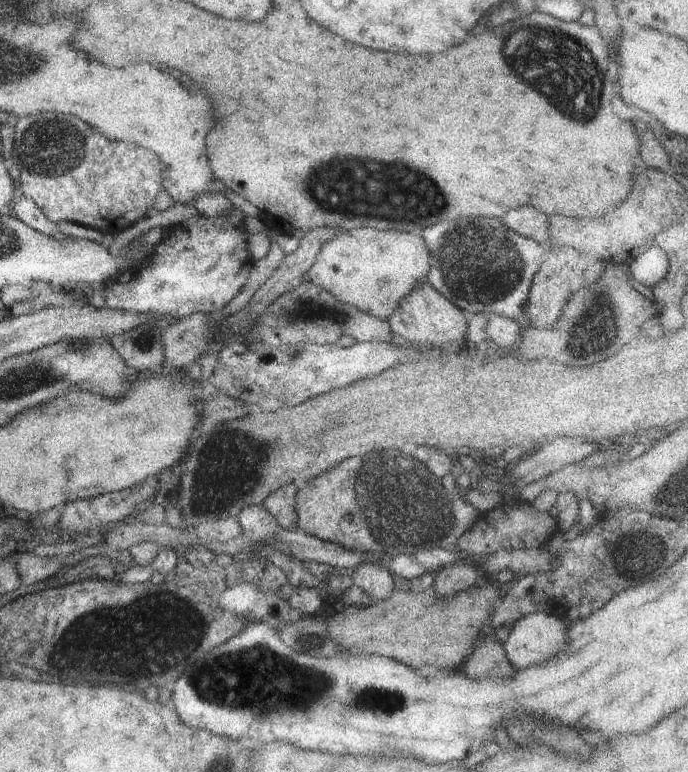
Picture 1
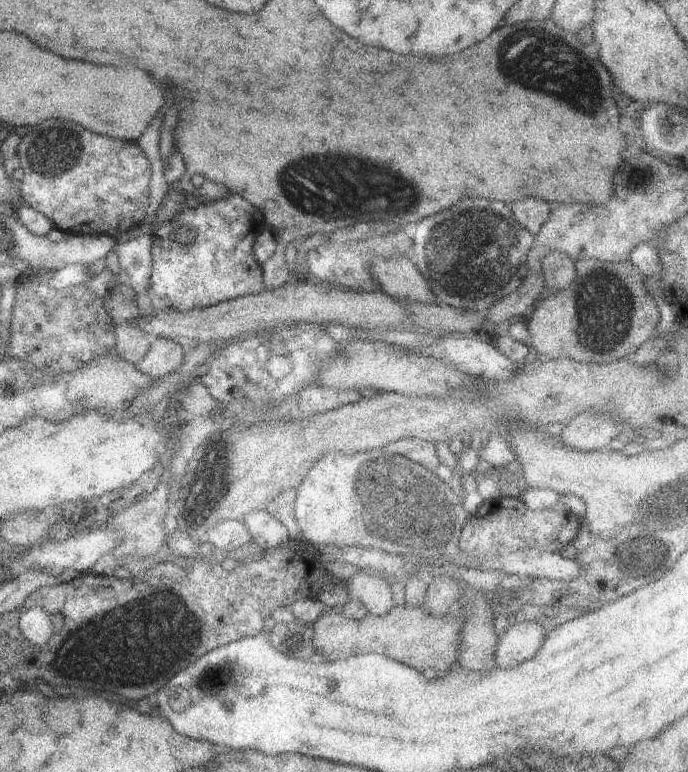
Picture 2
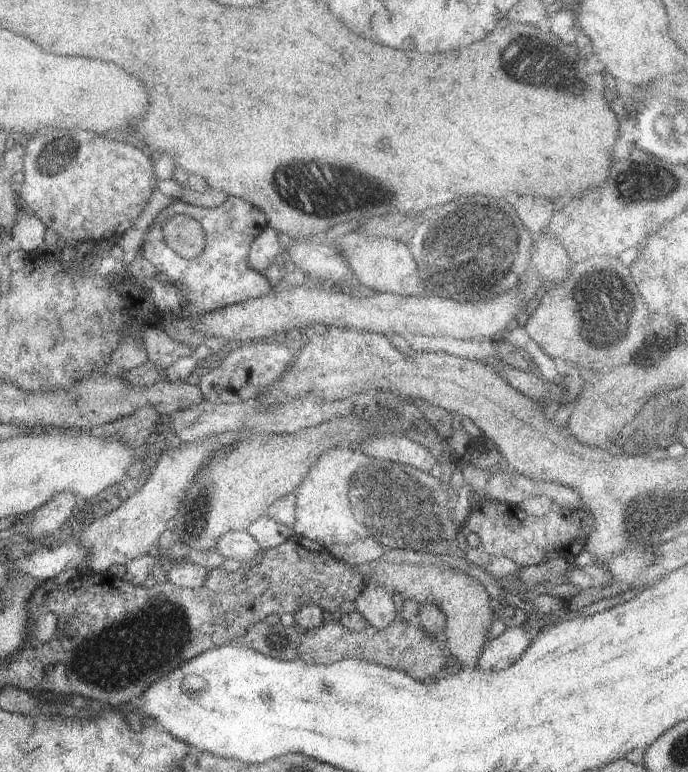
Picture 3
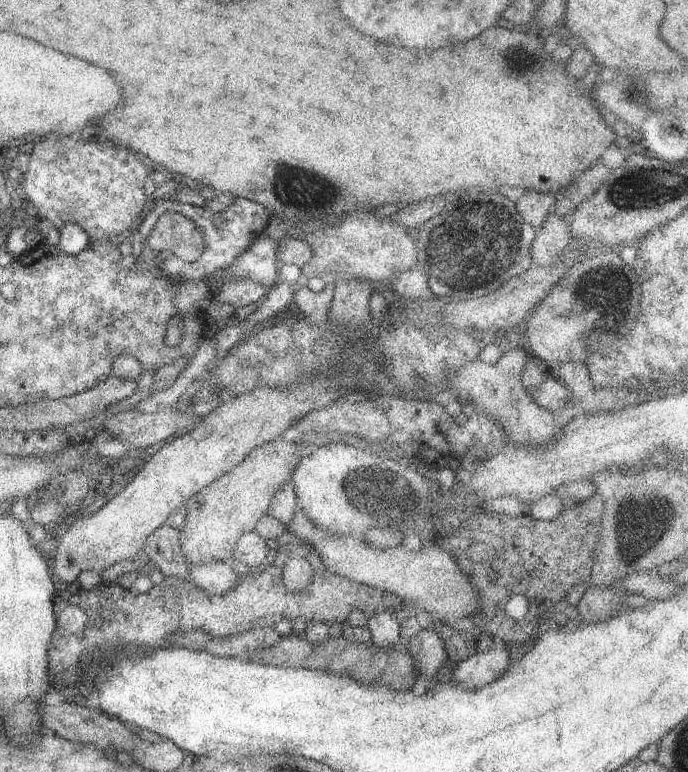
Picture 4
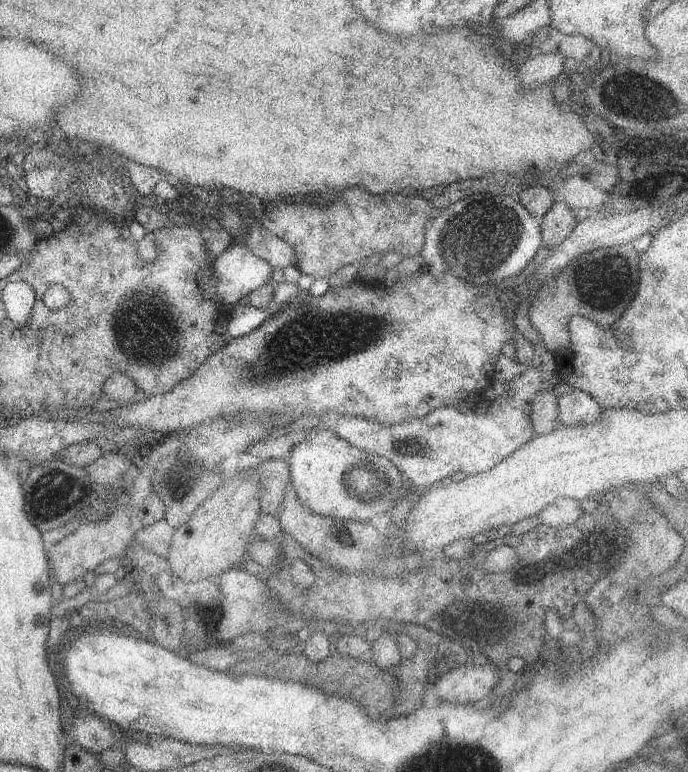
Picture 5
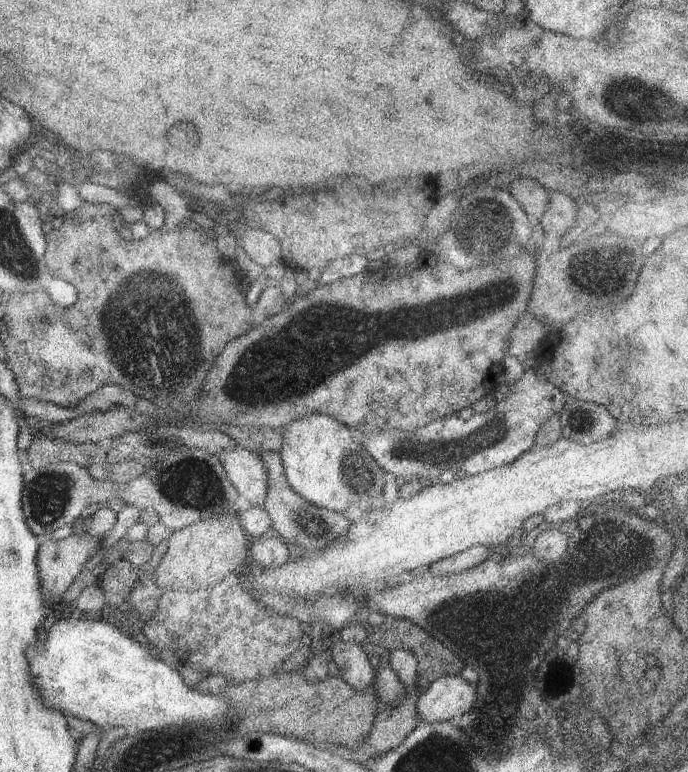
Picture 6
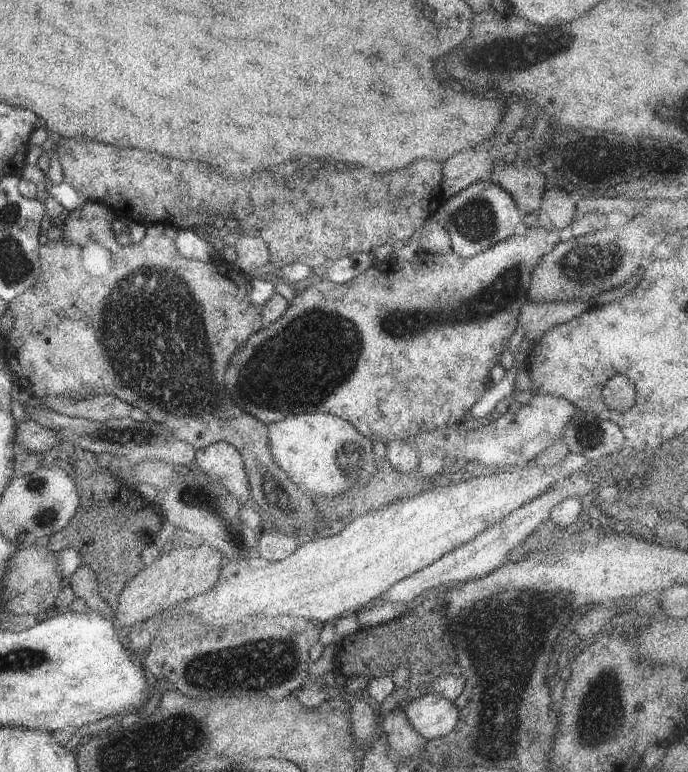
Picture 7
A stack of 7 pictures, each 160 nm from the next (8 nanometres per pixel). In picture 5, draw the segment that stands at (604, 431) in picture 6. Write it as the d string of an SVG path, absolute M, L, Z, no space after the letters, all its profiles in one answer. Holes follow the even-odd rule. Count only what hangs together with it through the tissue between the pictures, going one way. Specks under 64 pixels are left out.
M558 389L554 396L558 402L560 422L566 426L580 426L582 422L594 422L600 406L586 392L574 389Z

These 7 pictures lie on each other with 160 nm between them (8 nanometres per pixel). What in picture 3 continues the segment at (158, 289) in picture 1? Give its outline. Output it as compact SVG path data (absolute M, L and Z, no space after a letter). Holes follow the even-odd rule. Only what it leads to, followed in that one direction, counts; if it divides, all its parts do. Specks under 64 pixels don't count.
M228 195L226 202L219 208L191 206L181 202L180 198L175 199L172 208L192 208L192 216L202 218L205 246L200 255L186 260L174 252L164 240L145 242L140 252L156 269L157 276L176 286L184 296L184 308L180 317L212 312L232 304L246 302L250 298L261 298L270 294L272 288L267 278L251 268L248 258L252 242L267 227L262 210L231 195Z

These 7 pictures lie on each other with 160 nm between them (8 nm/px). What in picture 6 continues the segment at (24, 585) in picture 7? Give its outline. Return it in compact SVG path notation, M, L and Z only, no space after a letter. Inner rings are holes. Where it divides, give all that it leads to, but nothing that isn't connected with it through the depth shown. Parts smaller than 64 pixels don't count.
M74 534L62 540L52 538L40 544L35 562L41 593L44 596L63 595L86 562L101 552L100 546L101 543L98 544L94 538ZM97 546L99 551L94 551Z

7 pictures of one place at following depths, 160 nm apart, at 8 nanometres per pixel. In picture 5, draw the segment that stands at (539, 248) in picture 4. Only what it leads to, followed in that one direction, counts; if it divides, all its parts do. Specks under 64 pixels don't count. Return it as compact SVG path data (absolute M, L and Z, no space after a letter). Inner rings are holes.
M556 202L542 222L542 245L544 248L560 246L576 228L576 218L564 202Z

